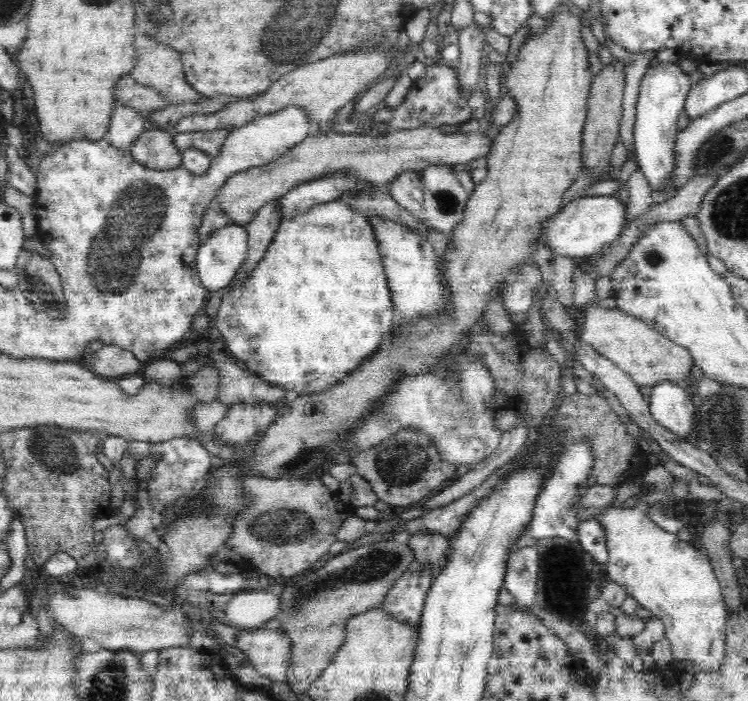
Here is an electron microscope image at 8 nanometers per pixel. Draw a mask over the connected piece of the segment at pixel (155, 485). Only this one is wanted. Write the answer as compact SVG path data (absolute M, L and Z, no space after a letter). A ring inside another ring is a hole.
M182 437L168 440L166 443L146 443L145 441L130 441L127 444L126 454L133 454L136 464L144 456L151 454L159 456L156 466L152 471L152 477L148 482L147 495L144 497L150 502L150 506L156 512L164 511L166 507L177 504L180 498L193 490L211 468L212 454L202 447L199 439Z

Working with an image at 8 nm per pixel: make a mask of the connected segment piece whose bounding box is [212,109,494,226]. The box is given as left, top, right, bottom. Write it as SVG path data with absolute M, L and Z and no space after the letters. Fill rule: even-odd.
M341 109L340 112L336 112L334 120L324 125L314 126L311 134L276 160L262 166L250 167L230 176L224 182L224 186L218 189L212 202L212 205L220 207L228 225L245 226L256 216L258 209L280 200L281 196L291 188L312 178L342 171L356 171L360 177L376 185L391 182L399 173L406 172L407 169L424 169L438 160L442 164L463 167L471 160L489 153L494 138L494 133L490 131L466 134L458 131L446 135L439 129L425 126L391 132L390 136L384 137L333 133L332 126L345 119L346 112L347 109Z

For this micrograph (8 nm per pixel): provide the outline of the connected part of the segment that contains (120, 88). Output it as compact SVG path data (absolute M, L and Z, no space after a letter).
M130 74L119 80L114 95L119 106L129 106L143 113L159 111L168 105L165 96L153 88L138 84Z

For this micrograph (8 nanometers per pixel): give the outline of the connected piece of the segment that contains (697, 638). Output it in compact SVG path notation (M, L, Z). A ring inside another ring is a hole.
M608 506L594 518L601 524L608 544L609 562L606 564L608 580L624 588L626 596L634 598L638 606L650 610L665 626L665 638L669 640L675 660L690 660L702 673L716 672L722 668L727 640L729 612L720 592L720 583L712 563L703 550L680 542L676 535L658 527L644 507L632 508Z

